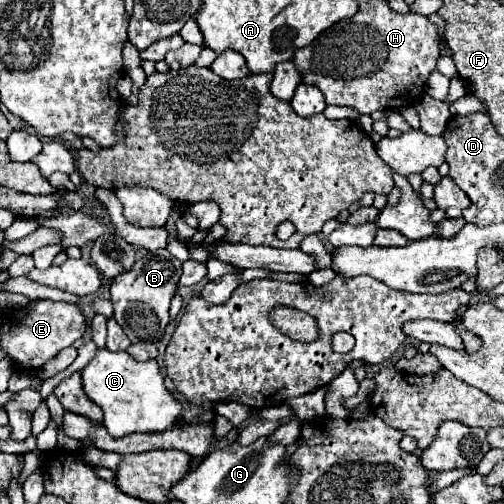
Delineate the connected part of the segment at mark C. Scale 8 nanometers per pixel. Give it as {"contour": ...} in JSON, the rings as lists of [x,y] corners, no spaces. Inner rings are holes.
{"contour":[[[102,348],[82,370],[82,382],[88,398],[104,410],[102,424],[112,438],[122,438],[132,432],[152,434],[182,424],[184,406],[166,388],[156,360],[138,362],[128,352],[110,352]]]}

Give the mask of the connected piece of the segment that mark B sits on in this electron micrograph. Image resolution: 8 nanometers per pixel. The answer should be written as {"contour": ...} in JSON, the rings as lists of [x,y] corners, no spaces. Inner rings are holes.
{"contour":[[[160,248],[138,258],[130,270],[112,280],[110,300],[114,304],[114,318],[134,344],[146,340],[158,342],[164,336],[164,330],[170,322],[170,300],[180,280],[180,266],[180,260],[176,260],[166,248]]]}

